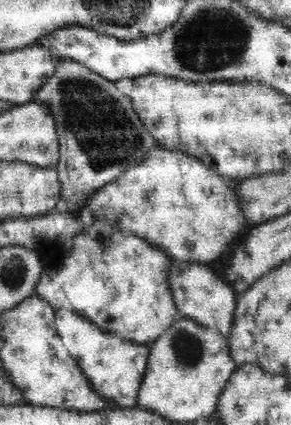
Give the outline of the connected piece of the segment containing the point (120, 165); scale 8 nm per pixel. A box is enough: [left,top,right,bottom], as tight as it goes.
[32,58,158,218]

